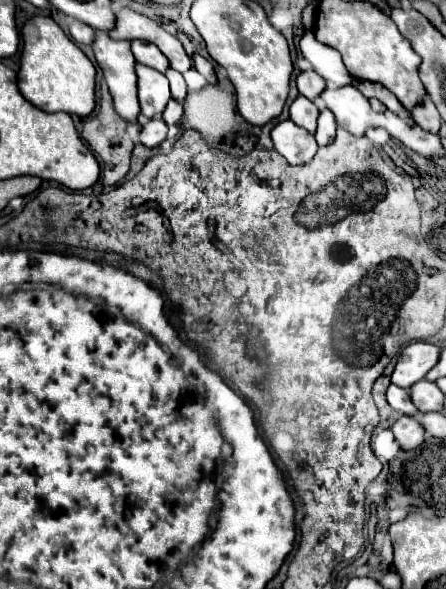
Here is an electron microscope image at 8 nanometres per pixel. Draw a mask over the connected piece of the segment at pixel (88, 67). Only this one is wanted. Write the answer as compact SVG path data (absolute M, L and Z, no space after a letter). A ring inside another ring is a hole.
M33 16L21 28L23 52L17 72L17 86L25 100L45 112L67 112L89 116L95 108L95 66L73 40L49 18Z

